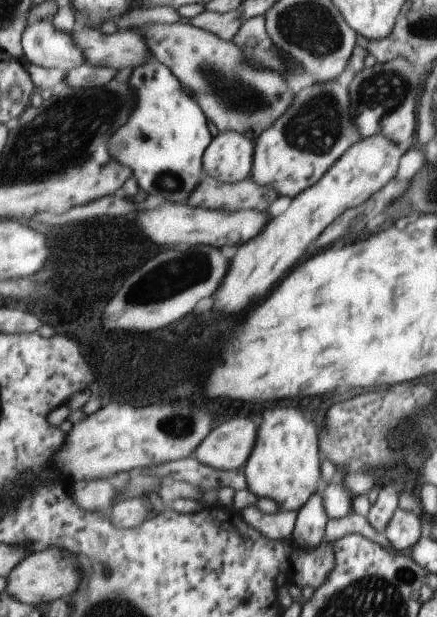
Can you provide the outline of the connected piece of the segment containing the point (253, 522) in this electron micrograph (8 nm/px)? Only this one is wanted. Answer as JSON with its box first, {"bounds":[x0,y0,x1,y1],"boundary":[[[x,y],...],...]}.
{"bounds":[237,505,296,540],"boundary":[[[255,505],[237,511],[246,525],[268,540],[289,539],[296,519],[296,511],[284,510],[275,514],[262,514]]]}

